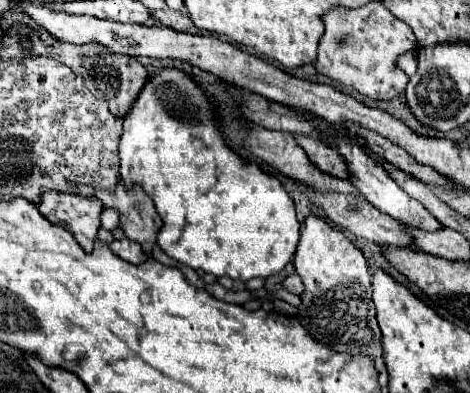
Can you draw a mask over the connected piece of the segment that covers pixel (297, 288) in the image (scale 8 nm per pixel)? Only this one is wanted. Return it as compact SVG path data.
M297 274L287 276L287 278L281 282L281 286L283 286L285 290L289 290L289 292L297 294L297 296L301 296L301 292L305 290L305 288L303 288L303 282L301 282L301 278L297 278Z

